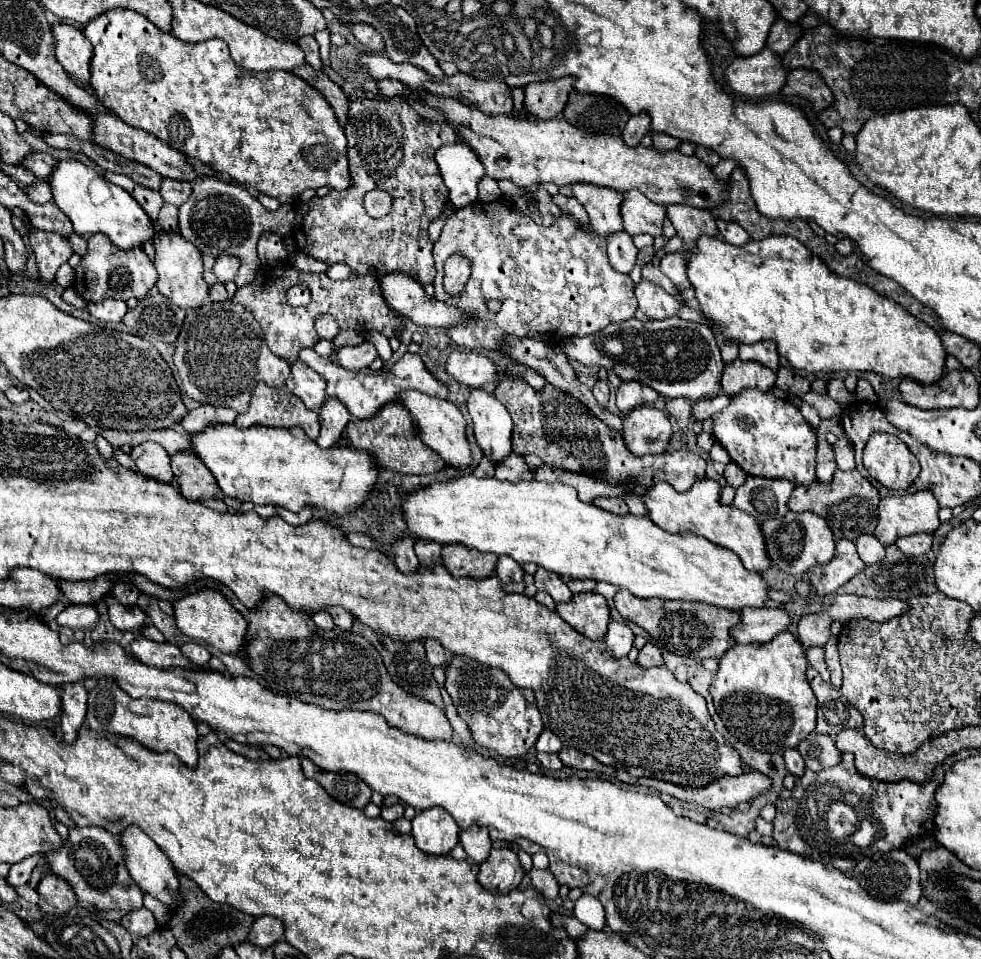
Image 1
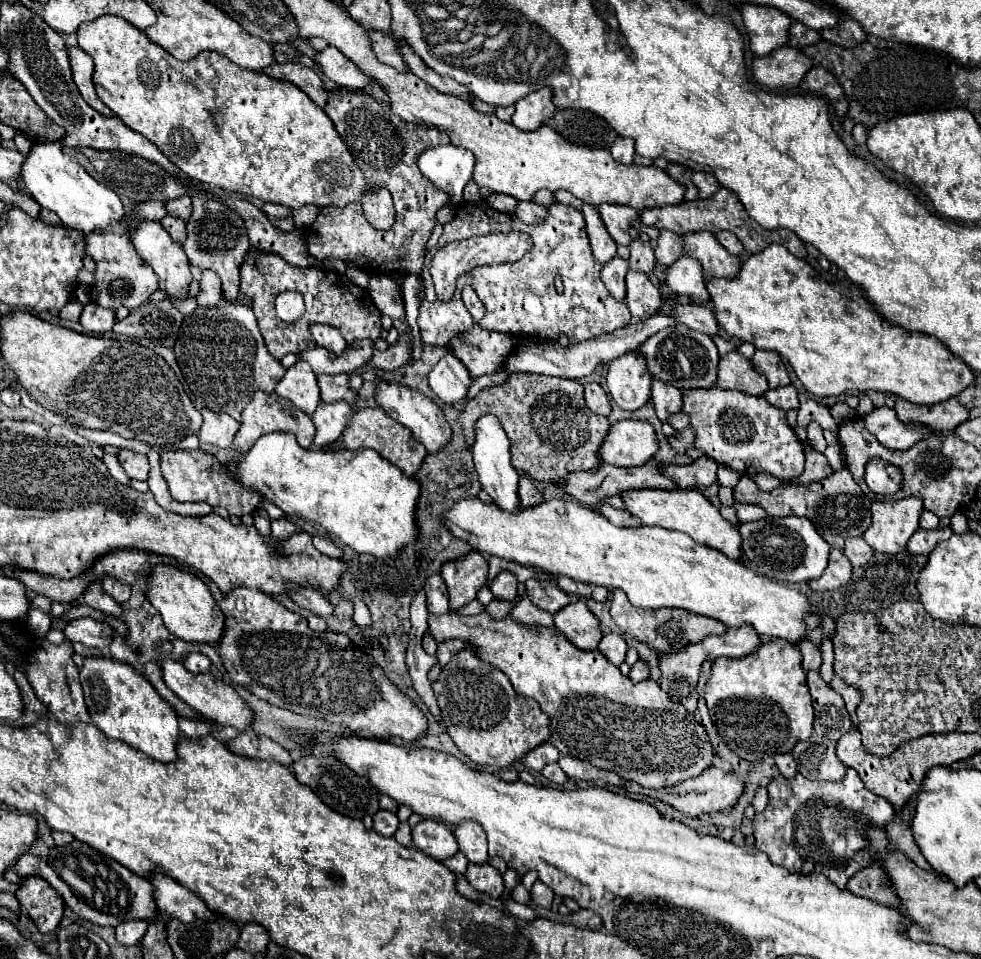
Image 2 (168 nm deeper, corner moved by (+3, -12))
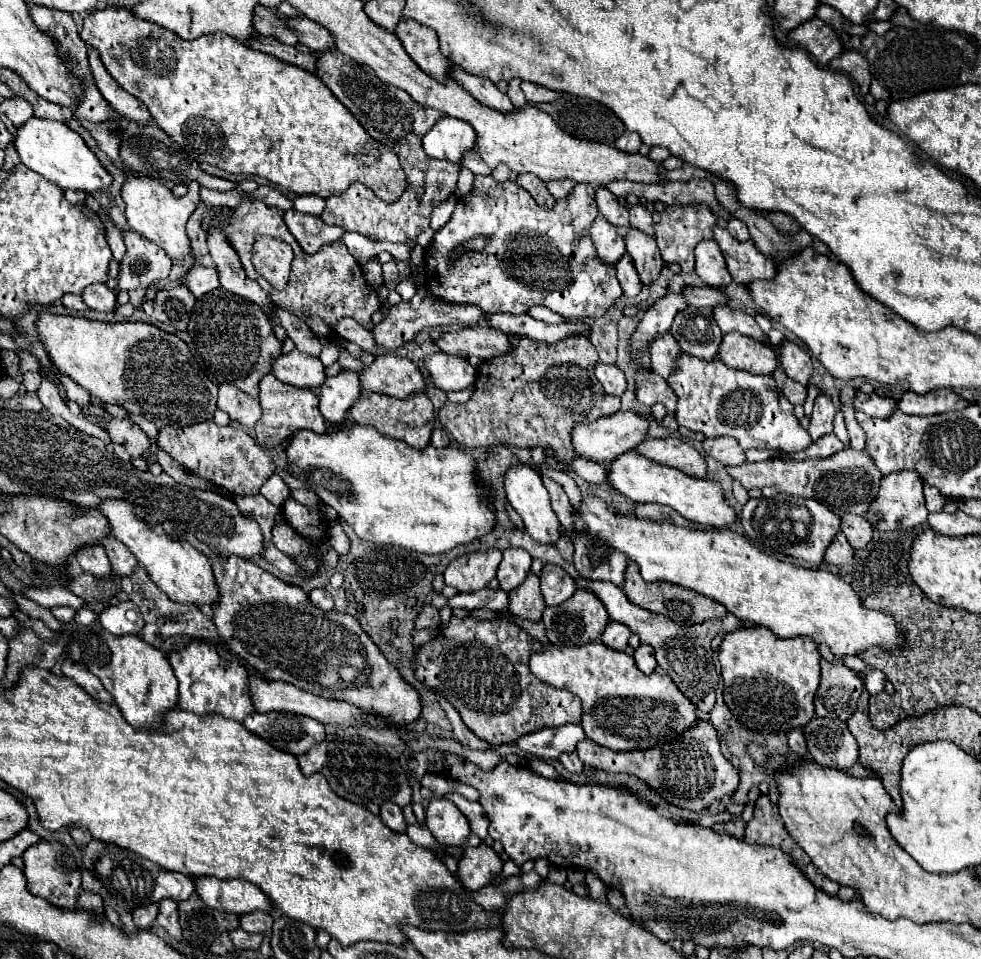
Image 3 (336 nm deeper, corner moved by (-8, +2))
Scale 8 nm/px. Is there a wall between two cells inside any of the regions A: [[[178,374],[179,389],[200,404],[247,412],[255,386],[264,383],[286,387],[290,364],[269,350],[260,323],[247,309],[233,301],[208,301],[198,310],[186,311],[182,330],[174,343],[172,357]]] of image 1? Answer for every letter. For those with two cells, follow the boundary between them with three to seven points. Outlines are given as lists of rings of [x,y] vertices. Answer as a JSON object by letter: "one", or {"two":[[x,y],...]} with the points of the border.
{"A":"one"}

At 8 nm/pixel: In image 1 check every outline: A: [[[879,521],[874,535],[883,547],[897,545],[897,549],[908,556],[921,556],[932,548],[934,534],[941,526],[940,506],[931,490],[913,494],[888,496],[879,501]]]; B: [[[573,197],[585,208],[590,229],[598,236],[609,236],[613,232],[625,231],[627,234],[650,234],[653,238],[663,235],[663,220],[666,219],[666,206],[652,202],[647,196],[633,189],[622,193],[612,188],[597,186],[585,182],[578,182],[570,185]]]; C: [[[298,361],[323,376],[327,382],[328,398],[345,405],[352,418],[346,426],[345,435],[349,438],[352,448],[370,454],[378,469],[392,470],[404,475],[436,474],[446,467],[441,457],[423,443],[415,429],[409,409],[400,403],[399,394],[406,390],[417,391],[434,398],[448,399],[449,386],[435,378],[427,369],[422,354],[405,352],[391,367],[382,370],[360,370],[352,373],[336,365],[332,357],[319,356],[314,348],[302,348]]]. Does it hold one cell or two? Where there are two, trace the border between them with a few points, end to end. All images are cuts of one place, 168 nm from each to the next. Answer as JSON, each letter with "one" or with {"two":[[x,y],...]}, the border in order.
{"A":{"two":[[933,535],[931,533],[917,533],[901,536],[895,544]]},"B":{"two":[[624,193],[619,210],[624,230]]},"C":{"two":[[399,403],[389,402],[372,417],[362,419],[352,417]]}}

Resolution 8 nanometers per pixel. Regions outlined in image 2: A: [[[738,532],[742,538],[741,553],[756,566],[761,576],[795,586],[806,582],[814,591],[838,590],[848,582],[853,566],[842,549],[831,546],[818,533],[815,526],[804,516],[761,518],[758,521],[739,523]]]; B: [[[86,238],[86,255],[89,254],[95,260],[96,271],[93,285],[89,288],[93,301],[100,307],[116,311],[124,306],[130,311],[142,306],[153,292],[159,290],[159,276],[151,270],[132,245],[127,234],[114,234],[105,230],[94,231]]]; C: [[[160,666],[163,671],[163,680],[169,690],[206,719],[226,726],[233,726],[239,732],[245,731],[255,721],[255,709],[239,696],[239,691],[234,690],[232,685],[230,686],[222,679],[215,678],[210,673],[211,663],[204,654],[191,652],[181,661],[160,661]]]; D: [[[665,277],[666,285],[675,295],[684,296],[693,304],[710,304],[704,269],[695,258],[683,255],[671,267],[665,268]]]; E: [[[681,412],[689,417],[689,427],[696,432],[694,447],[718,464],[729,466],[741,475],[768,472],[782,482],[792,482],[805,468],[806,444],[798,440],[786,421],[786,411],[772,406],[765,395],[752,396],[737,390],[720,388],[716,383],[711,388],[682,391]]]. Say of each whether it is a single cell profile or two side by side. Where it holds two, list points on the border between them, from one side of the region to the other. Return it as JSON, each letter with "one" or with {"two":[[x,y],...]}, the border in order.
{"A":{"two":[[831,549],[828,552],[827,563],[821,574],[808,582]]},"B":"one","C":{"two":[[182,660],[182,664],[191,673],[209,673]]},"D":"one","E":"one"}

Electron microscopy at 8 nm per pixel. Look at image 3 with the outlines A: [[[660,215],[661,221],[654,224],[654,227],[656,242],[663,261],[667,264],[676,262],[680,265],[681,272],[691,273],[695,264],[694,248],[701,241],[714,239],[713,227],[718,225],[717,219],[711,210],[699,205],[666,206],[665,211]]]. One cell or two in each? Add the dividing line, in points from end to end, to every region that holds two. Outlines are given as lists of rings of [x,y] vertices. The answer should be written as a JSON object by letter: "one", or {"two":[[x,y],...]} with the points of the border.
{"A":"one"}

